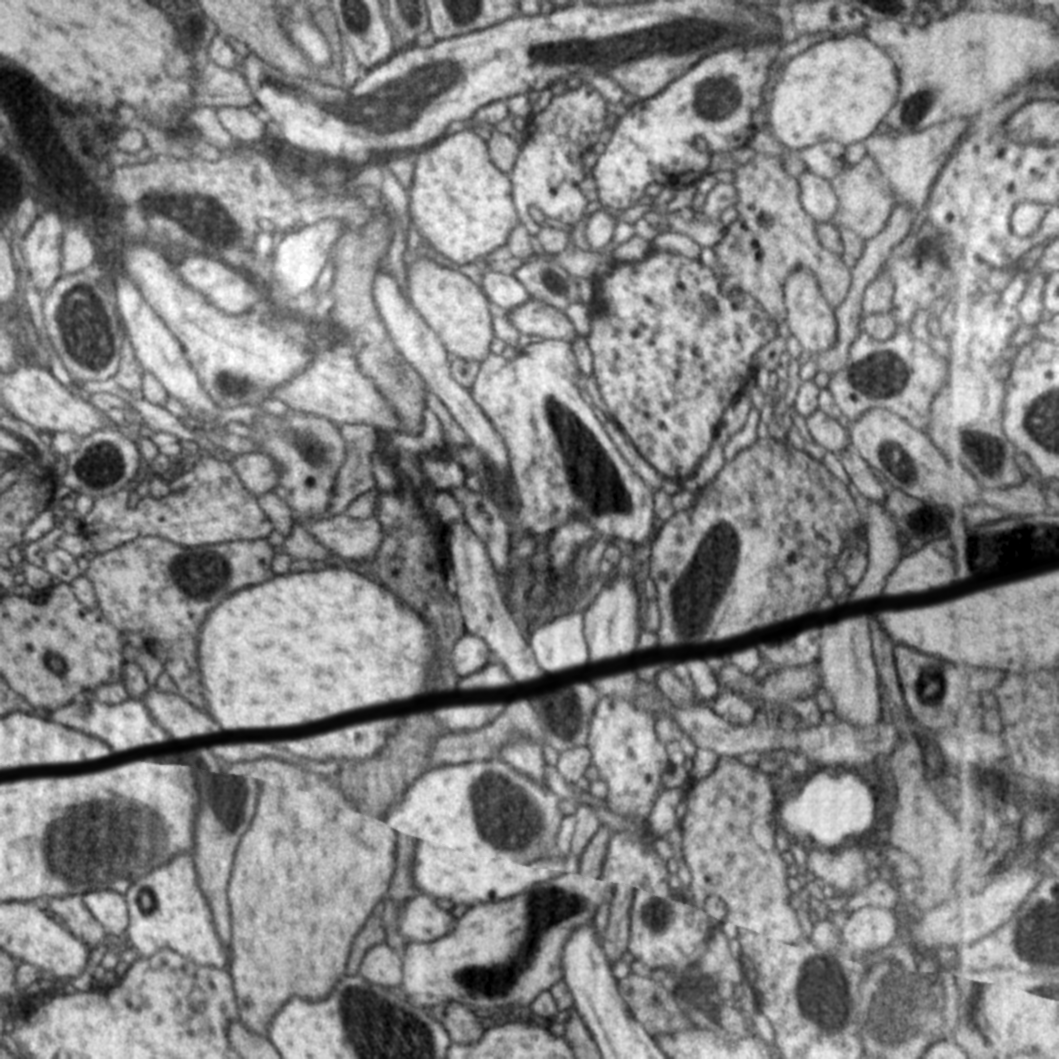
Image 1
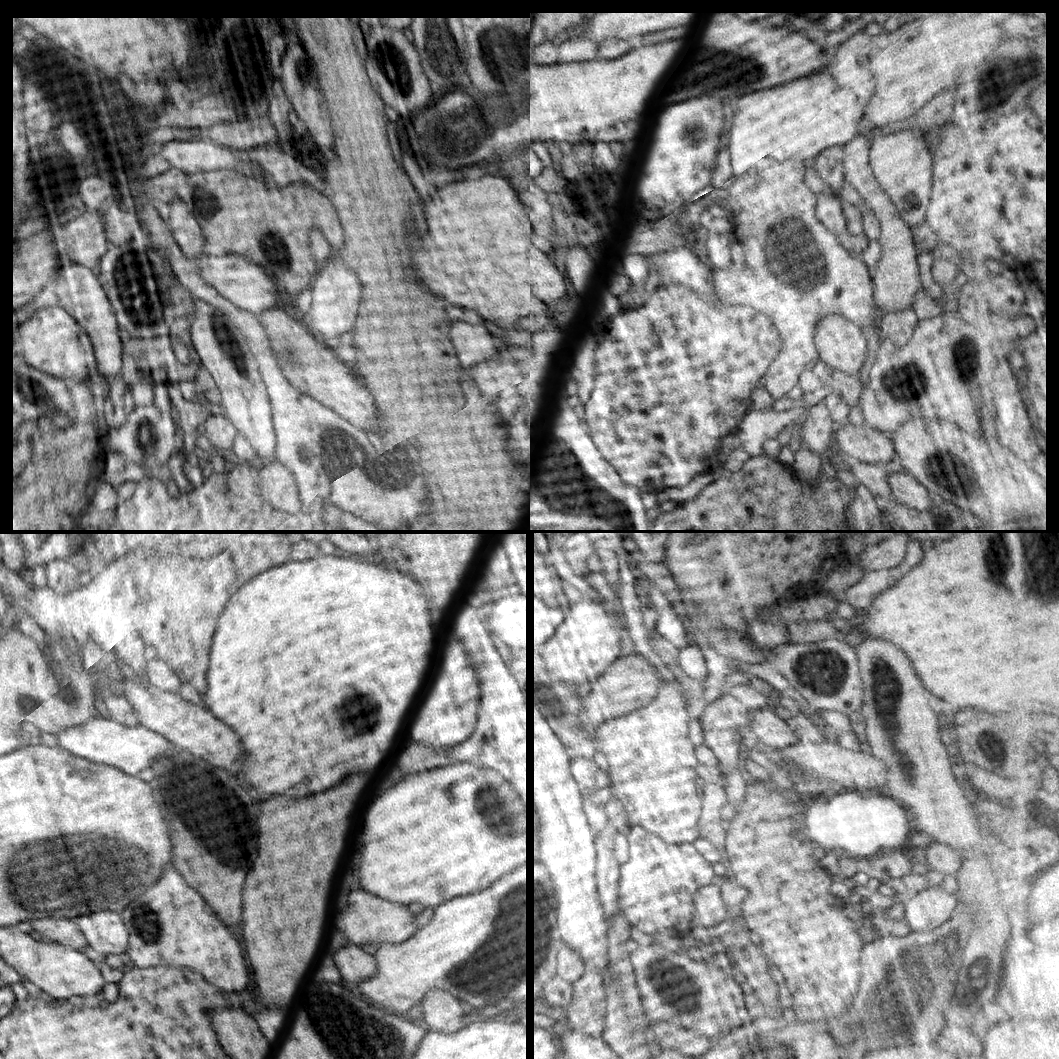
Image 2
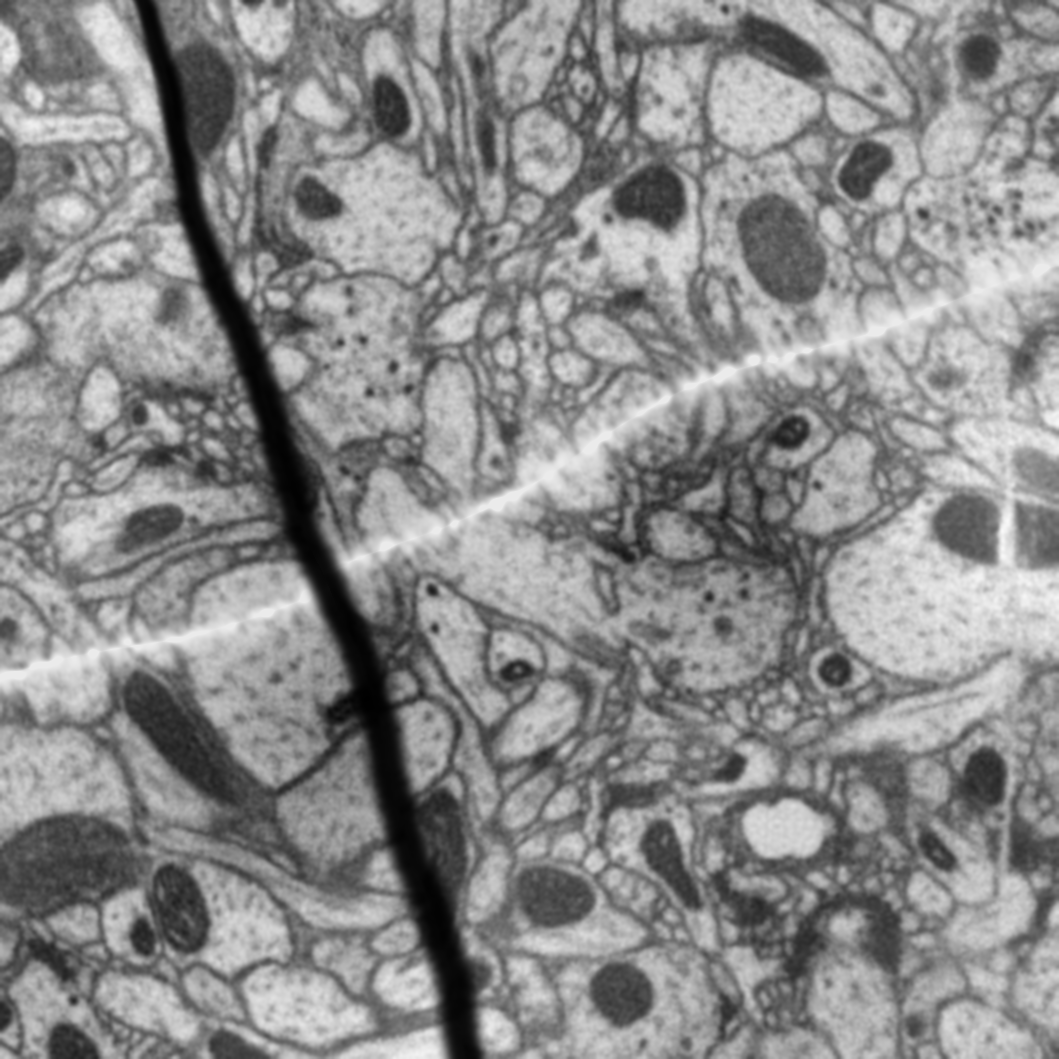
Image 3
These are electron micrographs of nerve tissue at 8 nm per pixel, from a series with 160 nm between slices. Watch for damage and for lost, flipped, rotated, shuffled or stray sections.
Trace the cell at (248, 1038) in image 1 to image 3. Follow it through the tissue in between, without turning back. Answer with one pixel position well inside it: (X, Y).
(209, 993)

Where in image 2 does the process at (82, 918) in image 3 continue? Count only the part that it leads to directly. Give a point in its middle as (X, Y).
(65, 932)

